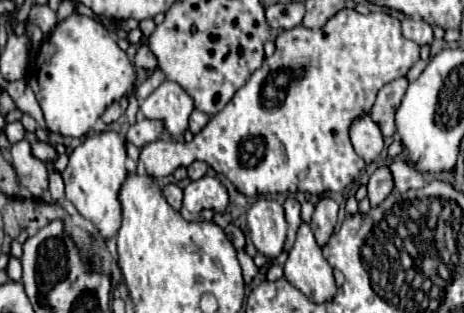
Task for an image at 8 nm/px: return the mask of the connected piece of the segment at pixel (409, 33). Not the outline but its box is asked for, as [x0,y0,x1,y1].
[401,17,433,45]

